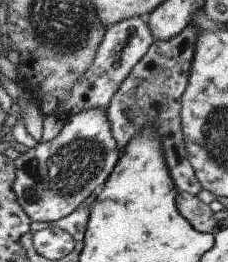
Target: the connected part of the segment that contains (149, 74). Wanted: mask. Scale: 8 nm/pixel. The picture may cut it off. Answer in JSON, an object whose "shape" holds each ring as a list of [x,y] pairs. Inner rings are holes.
{"shape":[[[188,24],[176,37],[168,41],[155,40],[143,58],[125,77],[119,90],[111,97],[105,114],[110,135],[115,141],[119,155],[136,134],[144,128],[152,128],[156,132],[162,157],[174,187],[179,192],[193,196],[197,196],[202,188],[195,180],[194,172],[187,160],[187,153],[184,151],[180,125],[180,96],[188,81],[197,32],[198,30]]]}

